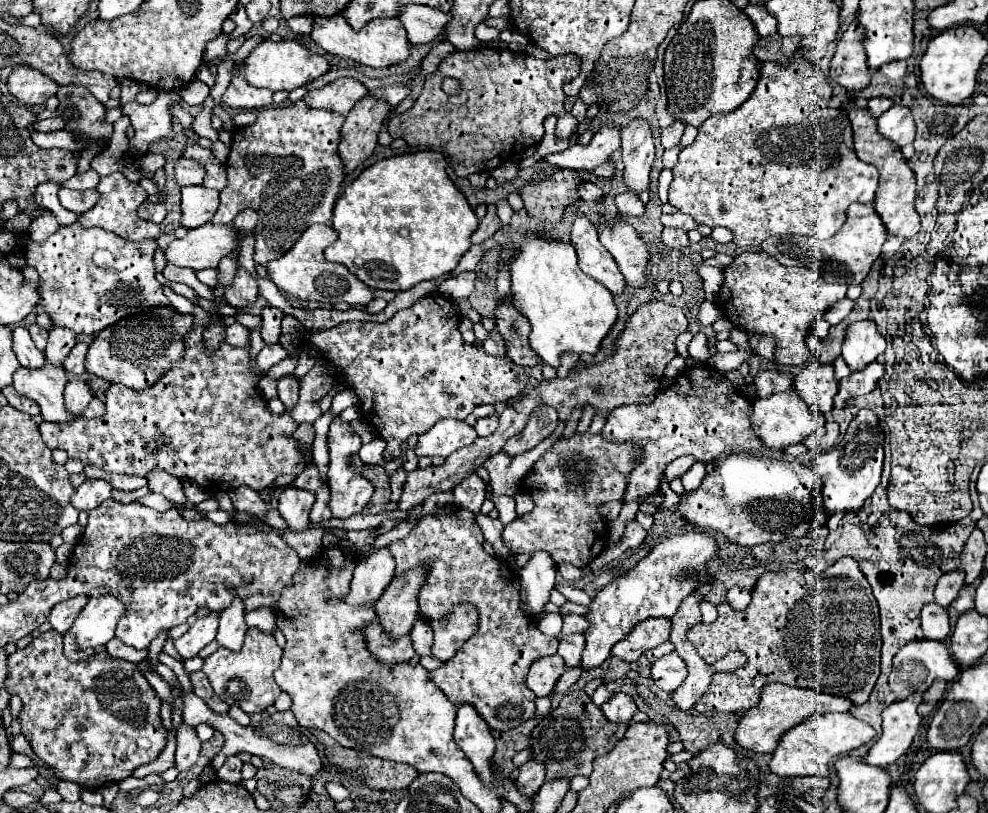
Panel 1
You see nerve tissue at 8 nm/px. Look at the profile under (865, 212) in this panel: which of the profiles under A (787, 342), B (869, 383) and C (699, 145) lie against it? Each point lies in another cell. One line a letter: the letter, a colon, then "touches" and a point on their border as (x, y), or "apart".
A: touches (804, 266)
B: apart
C: touches (817, 236)

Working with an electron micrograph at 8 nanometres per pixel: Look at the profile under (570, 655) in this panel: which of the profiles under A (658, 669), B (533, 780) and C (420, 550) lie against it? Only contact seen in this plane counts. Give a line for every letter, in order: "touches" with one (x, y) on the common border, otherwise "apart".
A: apart
B: apart
C: touches (558, 645)

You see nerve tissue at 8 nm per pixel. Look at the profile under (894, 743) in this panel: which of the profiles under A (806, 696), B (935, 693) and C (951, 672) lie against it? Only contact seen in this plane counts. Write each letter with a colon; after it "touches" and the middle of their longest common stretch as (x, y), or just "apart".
A: apart
B: touches (918, 707)
C: touches (910, 694)

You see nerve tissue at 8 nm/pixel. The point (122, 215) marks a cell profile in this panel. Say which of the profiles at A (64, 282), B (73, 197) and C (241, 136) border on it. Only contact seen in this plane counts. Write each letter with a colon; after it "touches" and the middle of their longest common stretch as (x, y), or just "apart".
A: touches (114, 233)
B: touches (93, 204)
C: apart

